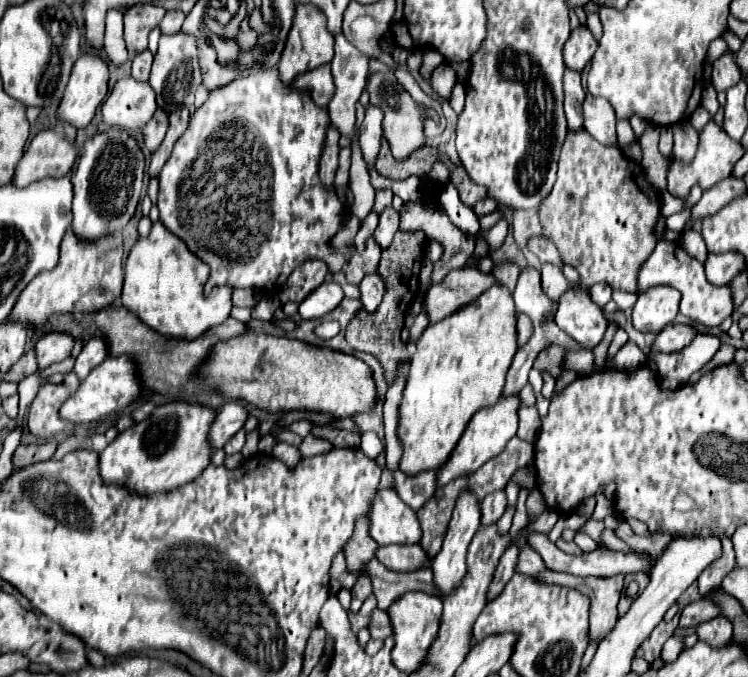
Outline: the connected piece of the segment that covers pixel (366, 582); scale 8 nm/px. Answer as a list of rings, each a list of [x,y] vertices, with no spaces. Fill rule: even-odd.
[[[360,573],[358,579],[356,579],[356,585],[352,587],[352,605],[350,605],[350,611],[356,613],[370,593],[372,593],[372,579],[370,579],[368,573]]]

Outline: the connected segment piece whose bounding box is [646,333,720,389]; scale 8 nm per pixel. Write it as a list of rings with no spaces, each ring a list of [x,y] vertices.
[[[700,333],[696,339],[674,353],[650,351],[646,357],[658,367],[658,383],[664,389],[678,389],[688,383],[690,375],[700,371],[720,349],[720,337],[712,333]]]

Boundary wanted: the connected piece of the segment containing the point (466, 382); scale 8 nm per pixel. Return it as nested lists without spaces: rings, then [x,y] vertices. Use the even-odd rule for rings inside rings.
[[[496,283],[476,303],[468,303],[460,311],[448,315],[440,323],[432,323],[424,329],[416,341],[416,353],[410,359],[410,369],[406,377],[404,399],[400,403],[400,425],[398,437],[404,449],[400,469],[408,475],[416,475],[426,469],[438,469],[456,447],[460,435],[464,433],[472,415],[484,407],[490,407],[500,399],[508,367],[512,365],[512,355],[518,349],[518,331],[516,331],[516,305],[512,293],[506,285]]]

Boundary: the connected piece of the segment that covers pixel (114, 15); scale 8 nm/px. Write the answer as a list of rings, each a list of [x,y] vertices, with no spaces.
[[[108,11],[106,15],[106,51],[108,59],[116,65],[128,59],[128,51],[123,38],[123,13],[122,11]]]

